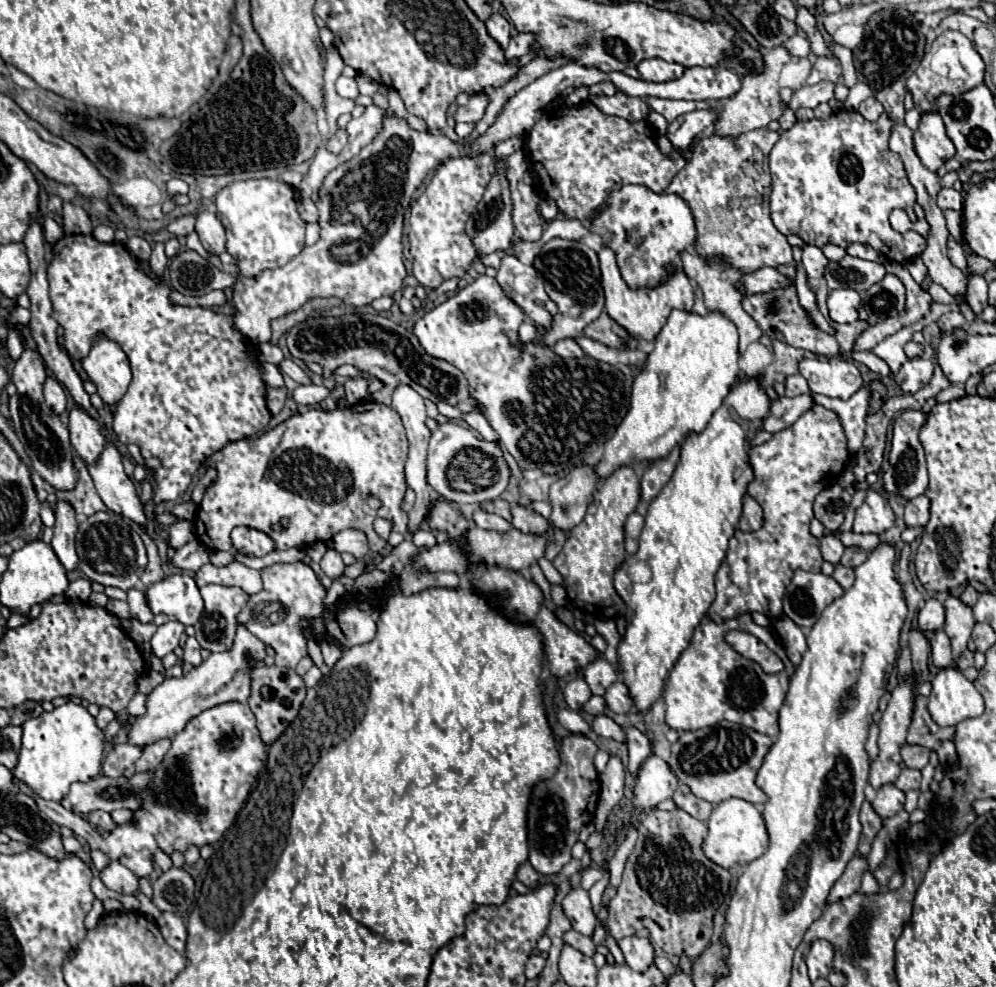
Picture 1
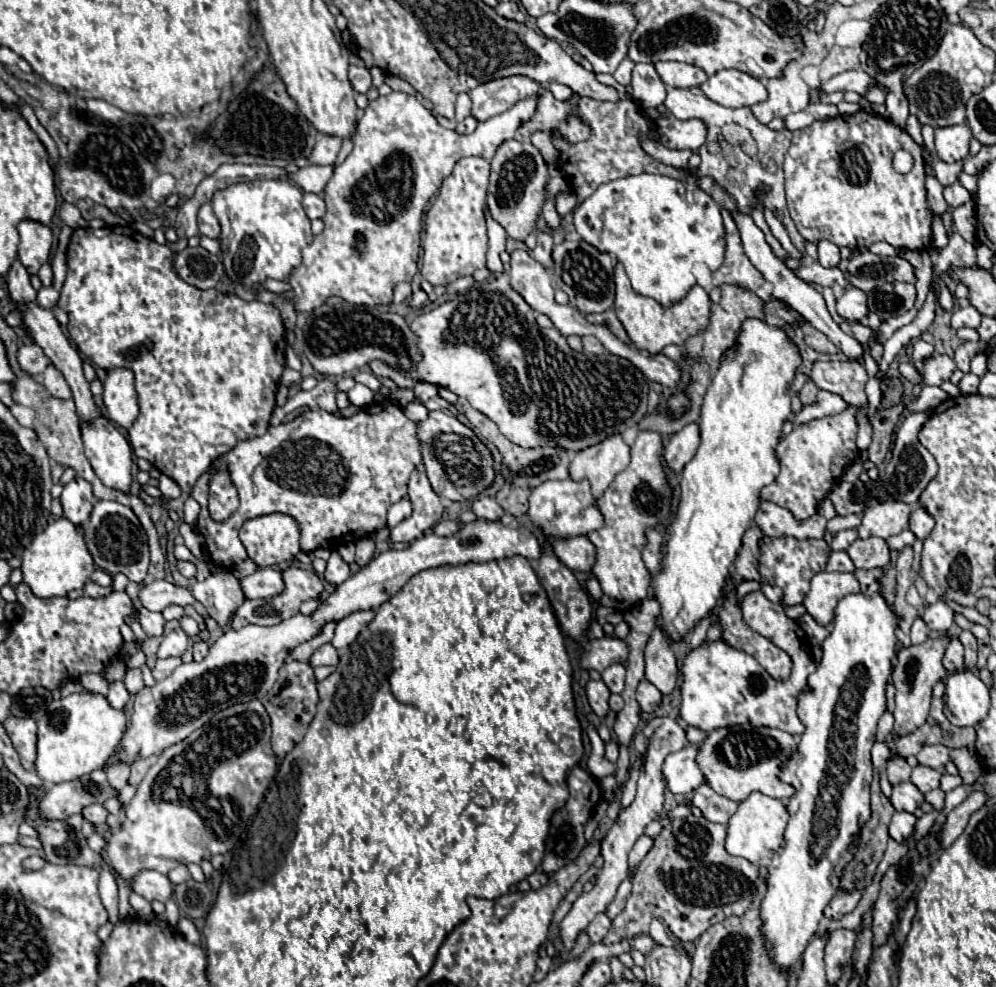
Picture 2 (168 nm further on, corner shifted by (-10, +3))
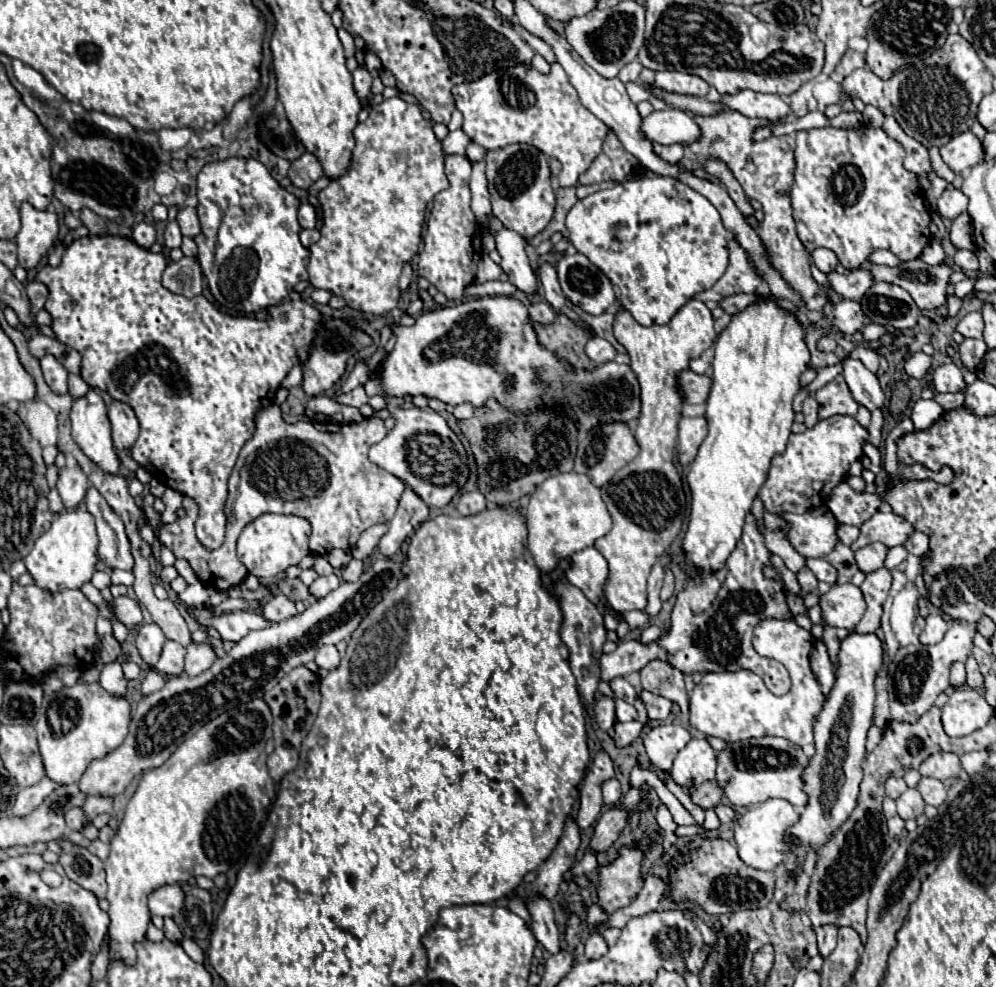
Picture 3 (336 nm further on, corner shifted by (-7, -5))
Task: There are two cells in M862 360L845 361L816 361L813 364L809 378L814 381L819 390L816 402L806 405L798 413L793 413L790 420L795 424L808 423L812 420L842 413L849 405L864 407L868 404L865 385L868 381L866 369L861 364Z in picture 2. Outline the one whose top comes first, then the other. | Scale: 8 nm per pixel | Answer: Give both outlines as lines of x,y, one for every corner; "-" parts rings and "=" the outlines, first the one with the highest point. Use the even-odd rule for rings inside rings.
862,360
816,361
809,378
818,390
840,395
852,406
864,407
868,404
865,385
868,381
=
819,390
816,402
804,406
798,413
793,413
790,420
795,424
808,423
821,417
827,417
827,415
842,413
846,407
849,407
848,403
840,395

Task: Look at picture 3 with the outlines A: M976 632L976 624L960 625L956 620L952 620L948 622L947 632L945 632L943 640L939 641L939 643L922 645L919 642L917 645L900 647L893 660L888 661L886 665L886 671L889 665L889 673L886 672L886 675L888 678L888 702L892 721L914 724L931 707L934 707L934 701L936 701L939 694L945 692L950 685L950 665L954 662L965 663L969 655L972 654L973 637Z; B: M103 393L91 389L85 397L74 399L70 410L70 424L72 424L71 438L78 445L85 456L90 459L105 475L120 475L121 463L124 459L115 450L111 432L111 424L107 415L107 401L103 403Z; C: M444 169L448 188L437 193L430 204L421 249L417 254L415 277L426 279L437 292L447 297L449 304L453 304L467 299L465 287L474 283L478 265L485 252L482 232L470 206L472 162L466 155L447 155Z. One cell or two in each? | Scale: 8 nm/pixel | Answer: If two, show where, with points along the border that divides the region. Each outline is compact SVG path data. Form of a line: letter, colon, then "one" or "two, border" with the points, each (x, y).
A: one
B: one
C: one

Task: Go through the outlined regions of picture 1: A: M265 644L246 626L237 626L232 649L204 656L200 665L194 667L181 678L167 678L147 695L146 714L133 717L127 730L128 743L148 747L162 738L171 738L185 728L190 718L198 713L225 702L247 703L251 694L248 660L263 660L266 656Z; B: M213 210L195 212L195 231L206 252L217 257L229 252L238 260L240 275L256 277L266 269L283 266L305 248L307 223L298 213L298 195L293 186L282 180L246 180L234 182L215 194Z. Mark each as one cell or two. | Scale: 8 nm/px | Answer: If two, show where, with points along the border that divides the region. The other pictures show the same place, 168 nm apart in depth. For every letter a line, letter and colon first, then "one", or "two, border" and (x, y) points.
A: one
B: two, border (213, 209), (225, 229), (226, 250)

